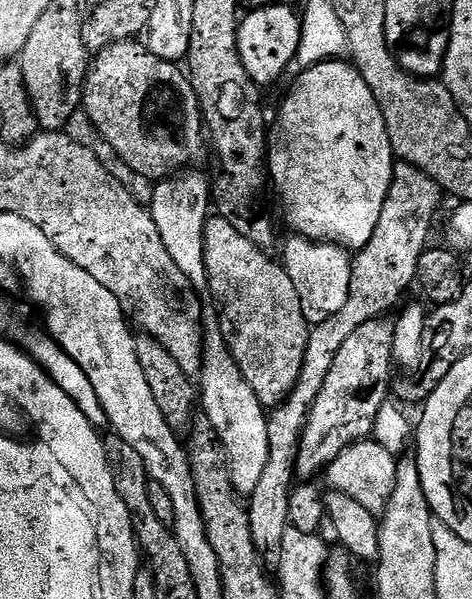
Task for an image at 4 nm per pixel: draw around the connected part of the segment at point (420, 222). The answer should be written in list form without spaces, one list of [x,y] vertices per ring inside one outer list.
[[[404,161],[396,164],[391,172],[389,195],[385,195],[385,207],[381,207],[381,219],[377,219],[377,227],[373,230],[373,239],[369,239],[369,243],[354,254],[349,299],[345,299],[345,307],[341,307],[337,315],[325,319],[325,323],[310,326],[301,375],[289,396],[267,413],[269,463],[265,463],[265,472],[256,490],[249,494],[246,506],[249,529],[253,531],[253,545],[268,570],[278,570],[281,563],[285,531],[291,528],[289,501],[297,485],[297,451],[311,405],[317,403],[317,395],[321,395],[321,387],[325,387],[325,375],[329,375],[333,359],[337,359],[337,351],[341,351],[345,339],[349,339],[361,323],[382,318],[386,314],[383,312],[393,308],[406,295],[407,288],[415,285],[417,263],[421,263],[421,255],[429,248],[430,241],[427,240],[431,237],[431,220],[439,209],[439,200],[444,200],[444,197],[439,184],[429,179],[425,171]]]

